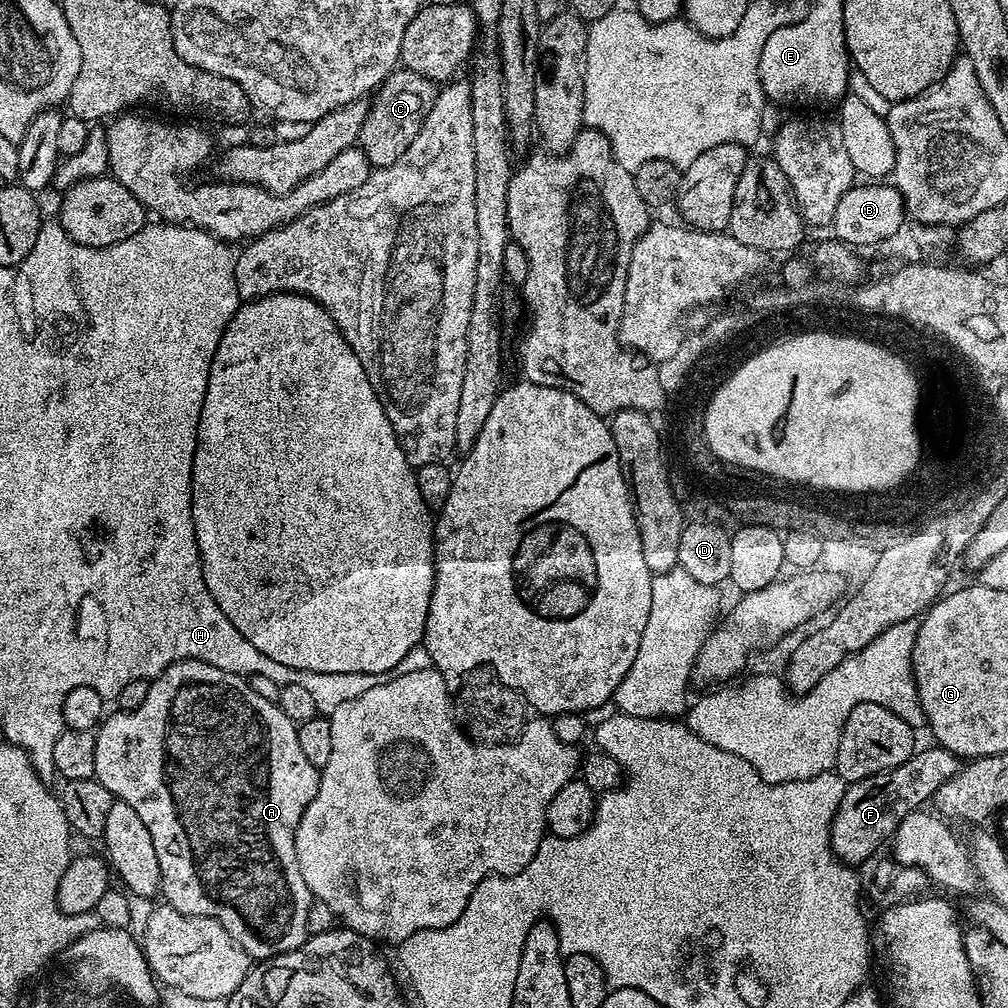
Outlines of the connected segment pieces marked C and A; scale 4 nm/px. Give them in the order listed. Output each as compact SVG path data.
M403 66L397 67L380 83L371 97L366 122L358 141L358 146L366 154L373 169L390 166L398 162L402 154L406 154L406 149L410 142L414 142L418 130L422 130L422 122L426 122L426 114L430 114L434 106L437 91L437 81Z
M201 660L174 662L149 683L142 706L129 712L116 710L113 713L113 716L112 713L105 715L102 723L95 729L94 779L106 786L113 798L138 810L142 826L150 830L150 842L154 842L154 854L158 854L160 892L163 899L182 914L214 918L223 926L226 934L230 934L230 938L234 938L234 942L238 942L238 946L246 950L246 954L253 961L267 962L273 956L280 956L302 946L310 935L306 926L306 914L314 897L306 886L306 878L302 878L302 870L298 870L296 831L298 822L302 822L306 806L310 806L310 802L314 802L314 794L318 794L320 769L310 766L310 762L302 754L302 749L298 747L295 722L282 714L277 701L254 694L245 677L218 670L218 666L210 666Z

